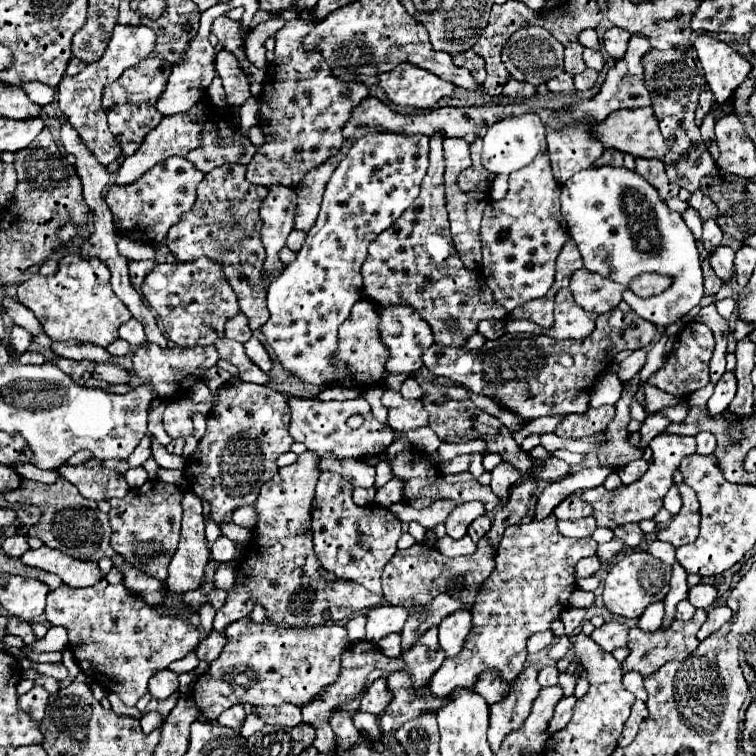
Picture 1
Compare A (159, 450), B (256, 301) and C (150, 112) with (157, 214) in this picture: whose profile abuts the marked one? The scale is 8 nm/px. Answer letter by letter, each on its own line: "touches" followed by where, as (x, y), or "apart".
A: apart
B: touches (189, 209)
C: apart

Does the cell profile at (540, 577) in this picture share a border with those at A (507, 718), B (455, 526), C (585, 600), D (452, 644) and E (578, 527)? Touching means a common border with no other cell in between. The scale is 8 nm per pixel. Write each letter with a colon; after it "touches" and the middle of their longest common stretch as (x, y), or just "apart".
A: touches (516, 676)
B: apart
C: touches (569, 597)
D: touches (466, 638)
E: touches (568, 536)

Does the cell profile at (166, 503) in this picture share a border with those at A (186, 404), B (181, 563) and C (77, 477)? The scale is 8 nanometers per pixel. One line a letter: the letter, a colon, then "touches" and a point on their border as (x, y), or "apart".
A: apart
B: touches (179, 536)
C: touches (122, 496)

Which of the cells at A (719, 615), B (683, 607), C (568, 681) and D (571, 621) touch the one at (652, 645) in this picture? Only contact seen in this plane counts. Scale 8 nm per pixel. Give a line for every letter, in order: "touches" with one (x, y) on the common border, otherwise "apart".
A: touches (700, 626)
B: touches (687, 620)
C: apart
D: apart

